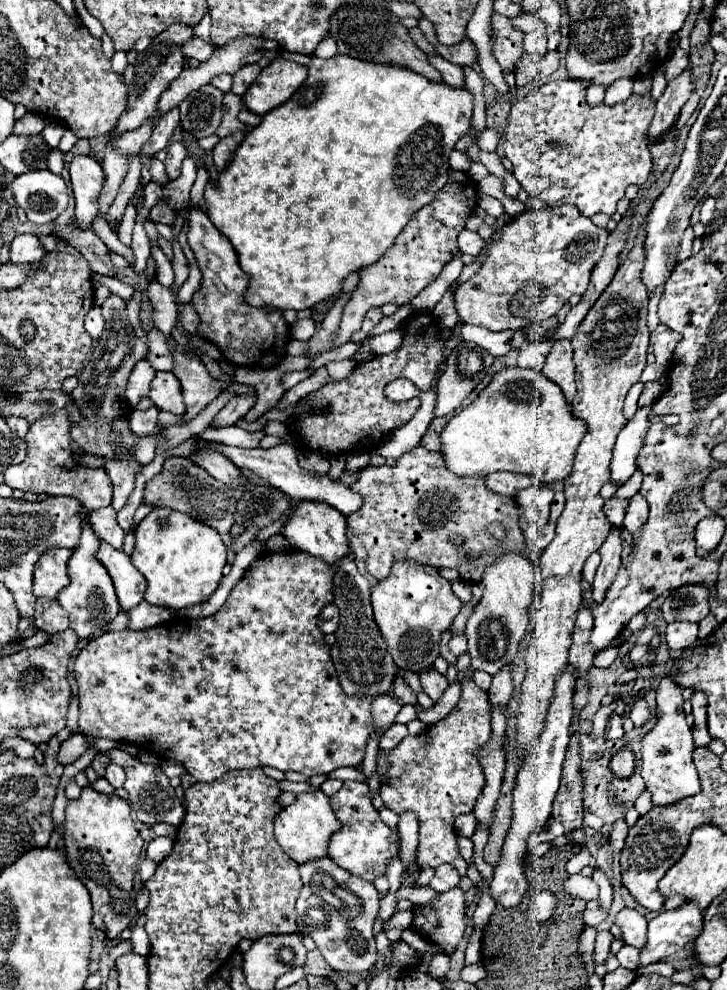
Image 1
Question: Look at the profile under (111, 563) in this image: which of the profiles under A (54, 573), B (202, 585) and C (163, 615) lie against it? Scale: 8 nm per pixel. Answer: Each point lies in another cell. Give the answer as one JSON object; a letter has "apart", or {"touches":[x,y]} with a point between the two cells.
{"A":"apart","B":{"touches":[140,574]},"C":{"touches":[135,606]}}

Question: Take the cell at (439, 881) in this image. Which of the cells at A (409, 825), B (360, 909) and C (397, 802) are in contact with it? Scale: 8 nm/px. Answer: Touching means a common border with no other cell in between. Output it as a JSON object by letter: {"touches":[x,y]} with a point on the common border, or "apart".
{"A":"apart","B":"apart","C":{"touches":[452,866]}}

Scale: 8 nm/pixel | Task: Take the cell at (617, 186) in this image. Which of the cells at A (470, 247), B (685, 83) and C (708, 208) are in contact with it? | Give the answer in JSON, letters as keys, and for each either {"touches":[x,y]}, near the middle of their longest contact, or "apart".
{"A":"apart","B":{"touches":[651,120]},"C":"apart"}

